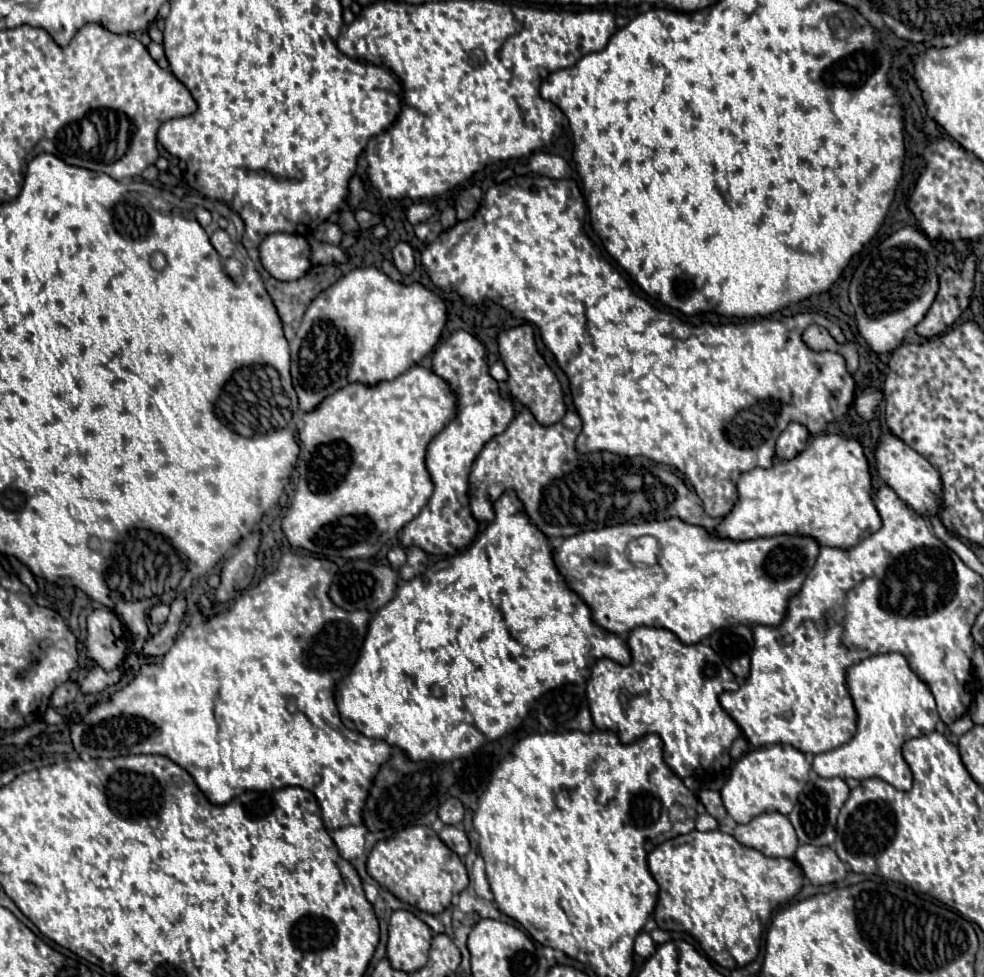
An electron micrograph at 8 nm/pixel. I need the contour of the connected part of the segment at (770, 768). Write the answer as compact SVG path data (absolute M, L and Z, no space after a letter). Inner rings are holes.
M777 743L745 753L733 767L729 781L721 789L723 805L733 817L735 823L749 823L761 813L783 813L789 815L797 803L799 793L809 781L811 763L805 759L805 753L787 743Z

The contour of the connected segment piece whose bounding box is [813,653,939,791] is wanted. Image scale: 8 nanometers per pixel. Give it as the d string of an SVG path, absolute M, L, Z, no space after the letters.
M883 653L871 655L861 663L847 669L849 693L857 709L857 733L855 737L827 753L813 757L813 771L819 777L841 777L841 779L883 779L899 791L909 791L913 775L909 765L901 755L905 737L909 739L909 727L913 725L913 737L923 731L915 727L911 717L929 717L931 731L935 729L939 715L935 709L935 699L929 693L929 687L909 669L909 663L901 653Z

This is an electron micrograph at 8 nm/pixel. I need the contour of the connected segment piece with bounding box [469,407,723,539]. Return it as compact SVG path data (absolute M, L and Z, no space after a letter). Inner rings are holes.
M525 407L521 413L517 413L517 417L511 421L511 425L501 433L501 435L495 435L491 441L485 443L483 451L479 453L475 465L473 465L473 471L471 471L471 513L475 513L475 517L479 521L487 521L487 501L497 501L505 489L515 489L519 499L523 501L525 505L525 511L529 513L529 517L533 519L533 523L549 537L549 539L559 539L559 537L571 537L571 535L577 535L579 531L591 531L591 529L603 529L605 525L619 525L619 523L643 523L643 521L653 521L653 519L669 519L669 517L681 517L683 521L687 523L693 523L693 525L701 525L701 527L707 527L707 529L713 529L717 527L723 519L715 519L715 517L709 517L703 509L703 503L701 499L697 497L695 489L687 483L683 483L683 479L679 475L675 475L673 469L669 467L661 467L657 465L655 461L647 459L647 457L621 457L621 455L615 455L615 453L609 453L609 451L593 451L593 453L577 453L575 449L575 441L582 430L582 421L575 413L575 411L569 411L559 423L555 425L541 425L537 423L537 419L533 417L533 413Z

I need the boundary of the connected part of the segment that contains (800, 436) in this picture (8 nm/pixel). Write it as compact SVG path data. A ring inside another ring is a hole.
M789 423L787 429L777 439L777 447L775 447L777 457L781 457L781 459L797 457L805 449L807 439L809 439L809 433L807 433L807 429L803 425Z

